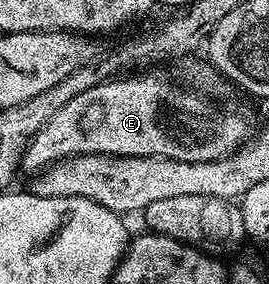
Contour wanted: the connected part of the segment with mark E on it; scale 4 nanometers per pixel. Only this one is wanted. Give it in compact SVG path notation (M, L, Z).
M153 73L146 77L133 76L137 75L104 81L102 85L91 87L91 91L83 91L83 95L75 95L75 99L63 103L63 107L59 107L59 111L55 111L55 115L51 115L51 119L33 134L25 154L21 156L20 168L26 169L29 175L36 175L42 169L48 169L54 161L77 157L80 153L102 153L108 157L166 157L187 163L203 163L227 157L250 140L249 121L239 110L224 109L208 101L201 94L204 92L192 88L180 89L175 82L165 77L156 77Z

